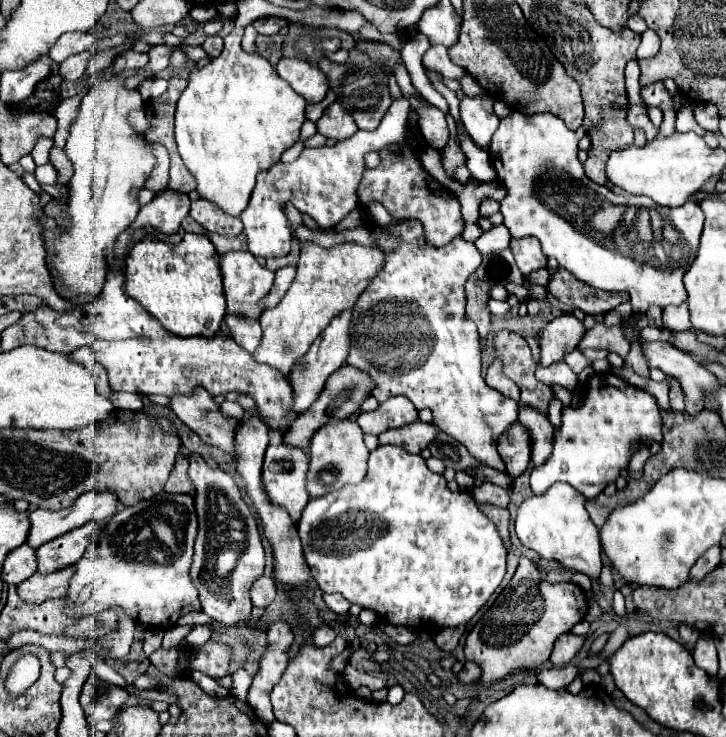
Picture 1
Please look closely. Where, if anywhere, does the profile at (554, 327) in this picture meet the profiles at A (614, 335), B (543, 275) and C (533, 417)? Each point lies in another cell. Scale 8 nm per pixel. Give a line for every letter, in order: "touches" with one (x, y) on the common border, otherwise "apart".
A: touches (581, 338)
B: apart
C: apart

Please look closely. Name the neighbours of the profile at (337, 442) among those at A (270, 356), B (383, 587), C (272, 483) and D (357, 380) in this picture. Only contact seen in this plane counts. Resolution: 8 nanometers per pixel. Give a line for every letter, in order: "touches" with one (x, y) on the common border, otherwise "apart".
A: apart
B: touches (347, 482)
C: touches (307, 474)
D: touches (323, 425)

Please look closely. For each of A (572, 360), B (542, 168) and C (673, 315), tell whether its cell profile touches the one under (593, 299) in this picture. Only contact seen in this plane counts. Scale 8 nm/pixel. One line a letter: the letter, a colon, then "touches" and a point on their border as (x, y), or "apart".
A: apart
B: touches (592, 285)
C: apart

